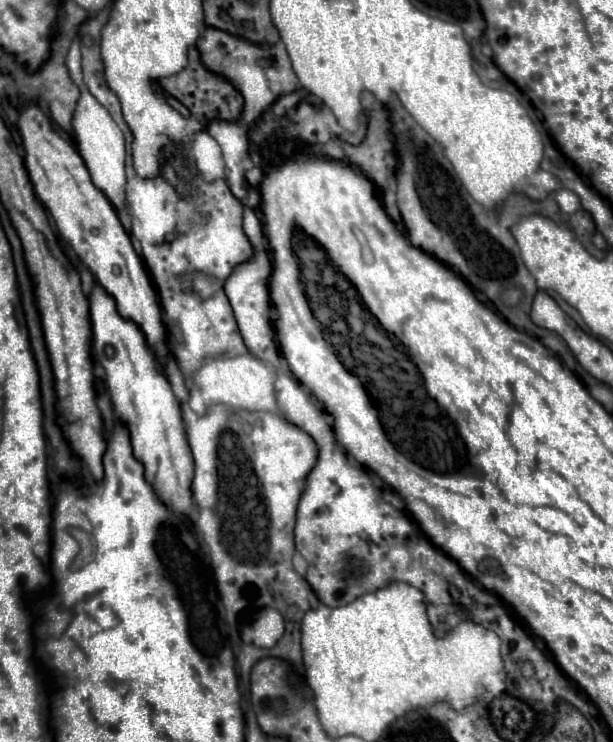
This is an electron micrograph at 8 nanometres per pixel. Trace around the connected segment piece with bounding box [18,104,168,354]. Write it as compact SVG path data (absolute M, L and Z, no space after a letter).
M28 104L28 106L24 106L20 110L20 114L18 114L18 130L22 134L24 164L26 164L30 182L34 186L34 192L36 192L38 200L42 200L44 208L48 208L48 214L50 214L54 226L58 228L58 236L68 246L72 246L72 250L88 266L88 270L98 280L98 284L104 286L104 290L108 290L108 294L112 294L116 298L116 306L118 306L120 314L124 314L124 318L132 318L144 330L148 342L156 348L158 354L166 354L168 344L166 344L166 336L164 336L162 314L160 314L160 306L158 306L158 300L156 300L156 292L154 292L152 282L148 278L150 274L146 272L146 264L140 258L140 254L134 250L132 240L130 240L128 232L124 230L124 226L122 226L122 222L118 218L116 208L112 206L112 202L108 202L106 194L94 186L94 182L92 182L92 178L88 174L88 168L86 168L84 160L80 158L76 146L58 128L54 128L52 120L46 116L46 112L42 112L42 108L38 104Z

